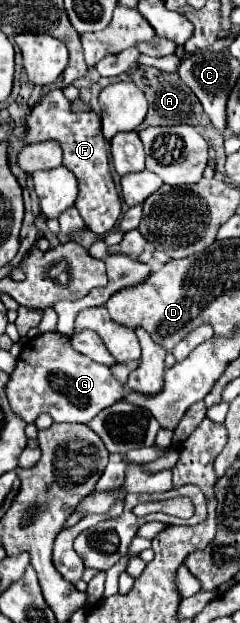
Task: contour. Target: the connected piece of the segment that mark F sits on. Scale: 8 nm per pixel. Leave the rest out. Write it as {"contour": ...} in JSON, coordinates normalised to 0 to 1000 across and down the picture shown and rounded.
{"contour":[[[254,143],[204,146],[113,188],[113,230],[163,230],[188,223],[238,223],[263,236],[263,265],[296,271],[329,291],[321,335],[354,361],[404,377],[438,377],[504,345],[504,319],[479,294],[454,281],[454,252],[438,223],[421,213],[421,194],[388,178],[296,178],[296,165]]]}

